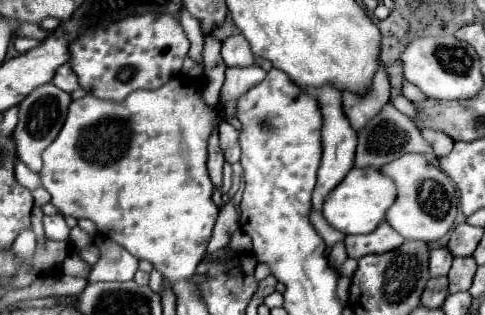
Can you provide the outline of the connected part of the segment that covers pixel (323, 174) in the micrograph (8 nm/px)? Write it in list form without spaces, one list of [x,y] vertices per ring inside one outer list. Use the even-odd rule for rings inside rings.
[[[310,88],[312,96],[318,98],[320,102],[320,110],[324,114],[324,126],[322,126],[322,162],[318,168],[318,182],[312,194],[312,208],[316,212],[322,210],[324,200],[328,196],[330,190],[334,190],[344,178],[346,174],[354,168],[354,154],[356,154],[356,132],[350,128],[350,122],[346,122],[346,116],[342,112],[342,94],[334,92],[334,88]]]

